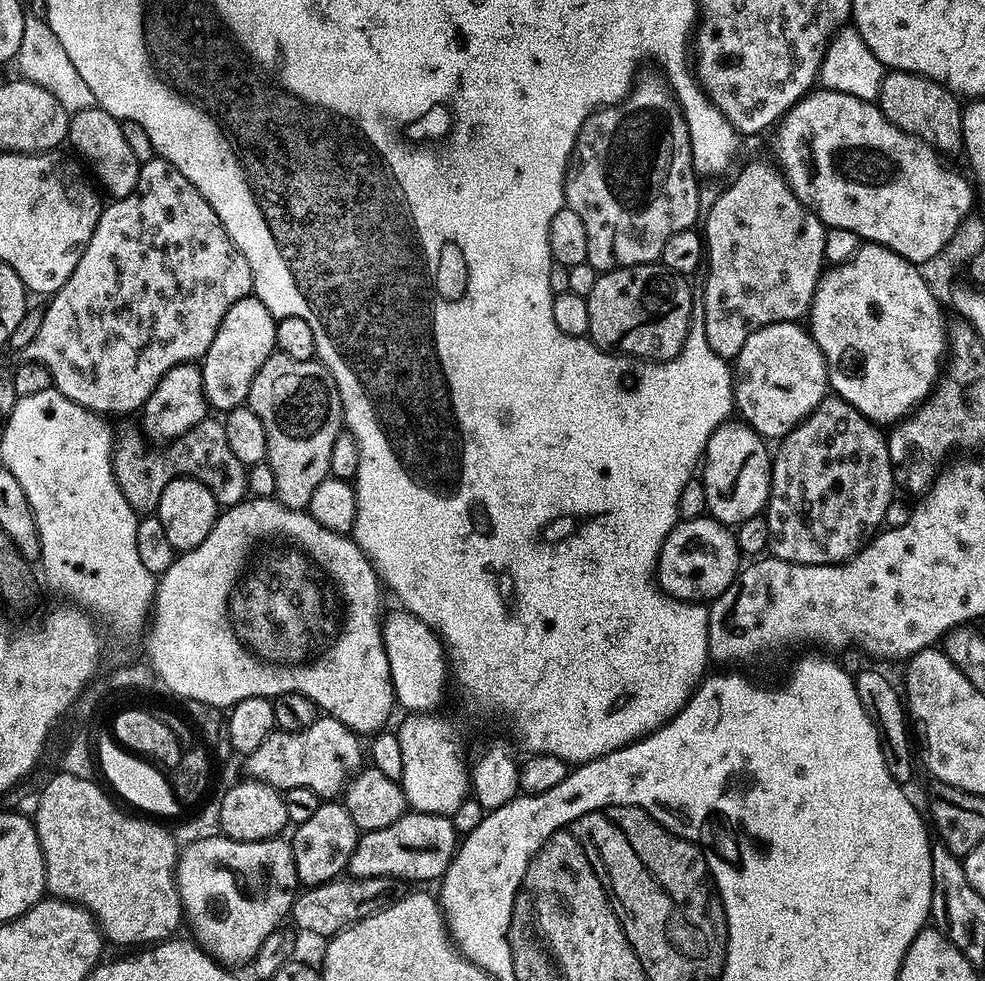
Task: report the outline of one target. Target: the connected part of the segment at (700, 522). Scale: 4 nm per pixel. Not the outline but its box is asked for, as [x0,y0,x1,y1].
[658,518,742,602]

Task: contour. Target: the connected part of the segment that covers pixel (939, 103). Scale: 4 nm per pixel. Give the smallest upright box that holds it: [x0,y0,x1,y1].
[878,71,965,153]

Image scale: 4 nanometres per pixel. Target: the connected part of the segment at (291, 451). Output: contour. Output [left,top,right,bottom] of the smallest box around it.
[246,351,344,510]

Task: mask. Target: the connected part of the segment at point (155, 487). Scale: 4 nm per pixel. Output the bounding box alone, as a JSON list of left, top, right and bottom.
[112,419,249,513]

